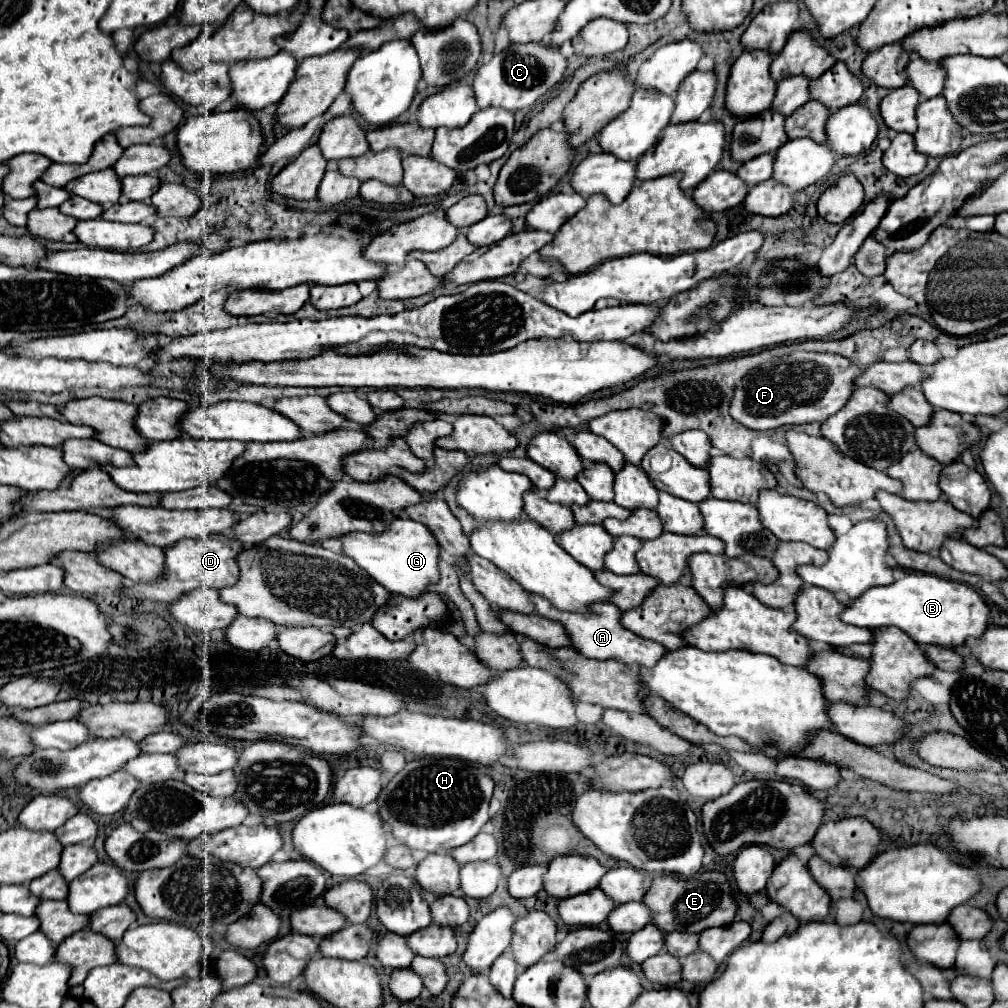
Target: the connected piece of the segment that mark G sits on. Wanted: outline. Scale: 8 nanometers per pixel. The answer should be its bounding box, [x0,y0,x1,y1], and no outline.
[340,517,440,597]

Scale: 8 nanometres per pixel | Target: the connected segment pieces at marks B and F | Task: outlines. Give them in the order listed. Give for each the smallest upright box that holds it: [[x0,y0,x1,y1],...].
[[840,573,990,649],[730,351,864,431]]

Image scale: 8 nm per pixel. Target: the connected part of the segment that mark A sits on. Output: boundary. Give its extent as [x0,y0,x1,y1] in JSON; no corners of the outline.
[532,595,668,667]

